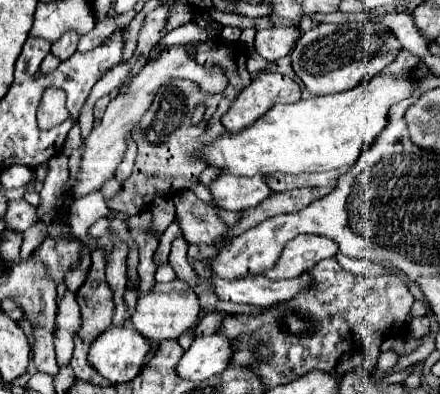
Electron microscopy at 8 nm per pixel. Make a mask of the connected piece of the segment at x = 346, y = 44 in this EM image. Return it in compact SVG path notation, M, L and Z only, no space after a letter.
M368 19L358 23L320 23L296 41L292 49L292 69L312 95L332 95L372 79L388 67L402 49L388 27Z

